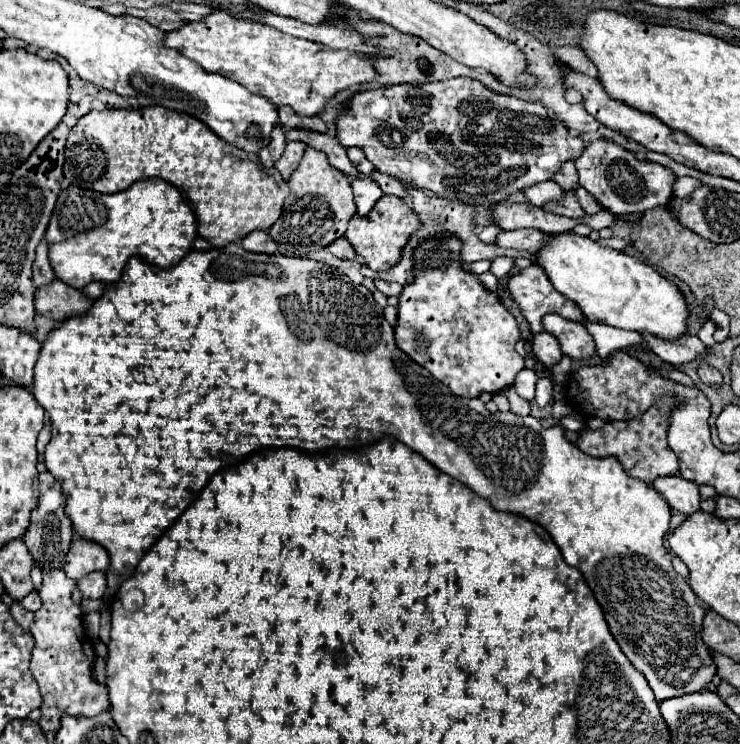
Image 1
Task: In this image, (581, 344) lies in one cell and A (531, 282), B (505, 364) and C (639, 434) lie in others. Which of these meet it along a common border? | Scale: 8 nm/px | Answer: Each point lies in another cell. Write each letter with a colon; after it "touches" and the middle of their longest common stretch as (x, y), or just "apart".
A: touches (561, 317)
B: apart
C: apart

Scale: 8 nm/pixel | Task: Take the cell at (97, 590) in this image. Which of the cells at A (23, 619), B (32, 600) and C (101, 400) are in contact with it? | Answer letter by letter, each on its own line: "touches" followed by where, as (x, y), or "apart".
A: apart
B: apart
C: touches (106, 583)

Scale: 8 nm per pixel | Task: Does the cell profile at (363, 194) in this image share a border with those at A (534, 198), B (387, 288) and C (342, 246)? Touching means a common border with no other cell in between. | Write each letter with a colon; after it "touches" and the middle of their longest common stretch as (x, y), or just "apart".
A: apart
B: apart
C: apart

